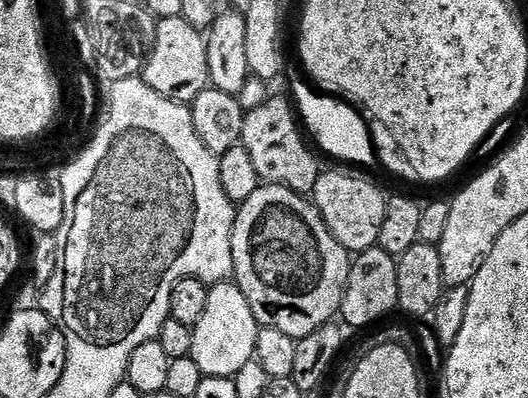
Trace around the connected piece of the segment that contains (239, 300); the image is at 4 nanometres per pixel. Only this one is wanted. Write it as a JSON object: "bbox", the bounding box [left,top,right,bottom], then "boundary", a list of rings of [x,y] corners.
{"bbox":[191,281,259,377],"boundary":[[[233,281],[214,284],[209,290],[209,301],[201,321],[193,328],[191,359],[201,365],[201,373],[213,377],[234,377],[245,361],[254,359],[259,322],[245,301],[245,293]]]}

